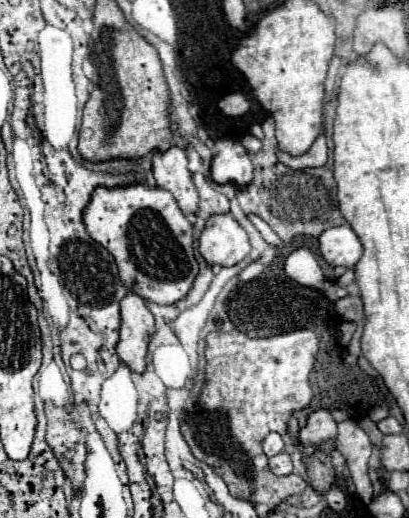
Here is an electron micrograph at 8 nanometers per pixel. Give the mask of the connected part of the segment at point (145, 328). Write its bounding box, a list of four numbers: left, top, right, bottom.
[117,292,155,372]

